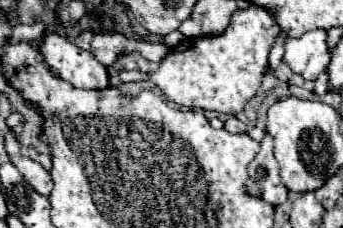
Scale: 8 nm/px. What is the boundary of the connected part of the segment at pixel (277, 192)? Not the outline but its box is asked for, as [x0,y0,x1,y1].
[245,135,287,207]

